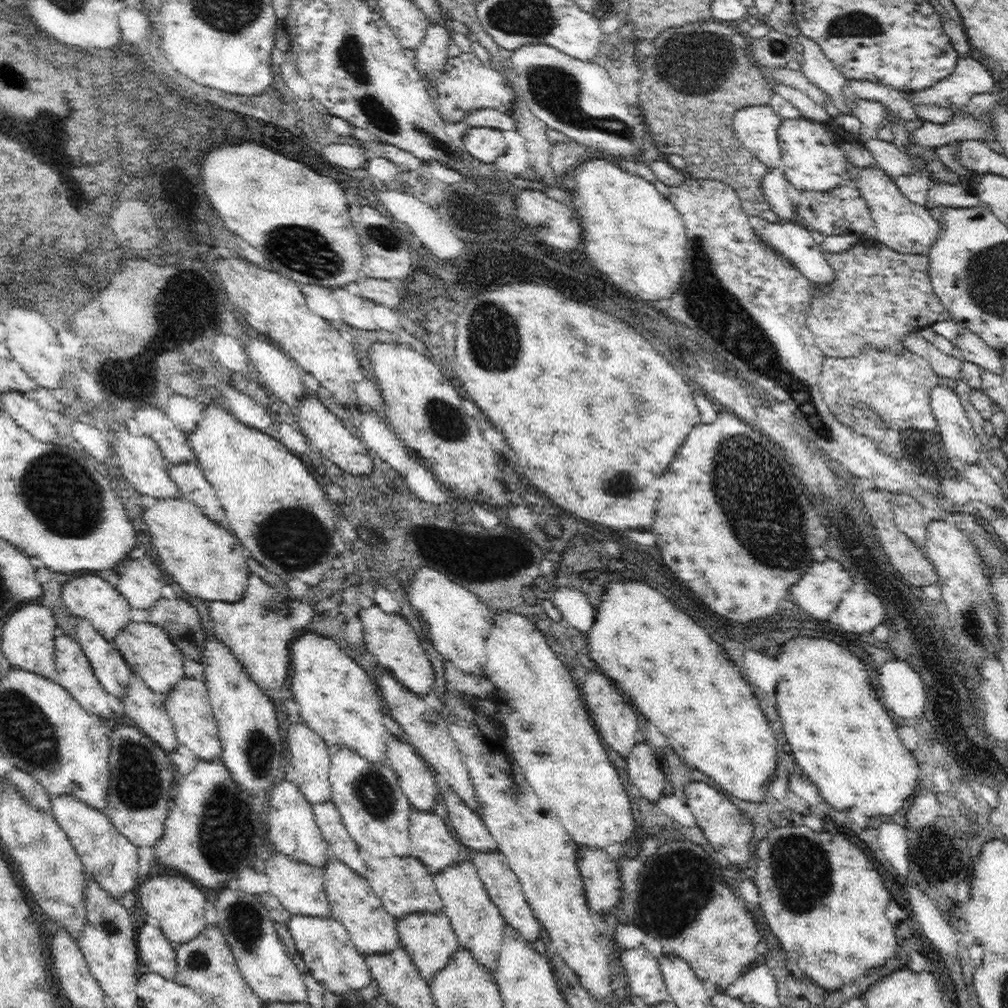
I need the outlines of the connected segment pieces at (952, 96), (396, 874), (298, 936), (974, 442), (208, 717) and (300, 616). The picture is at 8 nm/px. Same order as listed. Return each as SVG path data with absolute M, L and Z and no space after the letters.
M970 57L958 58L954 72L930 88L912 93L914 104L934 102L947 106L952 102L958 110L965 107L974 94L994 91L994 80L986 65Z
M364 856L364 874L372 891L381 900L384 910L397 920L416 914L444 913L444 903L435 888L434 878L418 860L412 859L372 859Z
M291 915L286 925L298 954L324 991L342 996L348 1001L357 999L358 992L372 984L373 978L365 959L358 953L349 932L337 920Z
M936 386L930 392L930 398L946 456L958 458L966 466L976 466L980 462L980 438L966 417L960 398L949 387L943 386Z
M186 677L180 680L176 684L176 688L170 692L170 696L167 697L166 709L176 725L180 744L189 748L201 761L220 760L221 744L206 682Z
M252 573L246 596L240 602L217 601L209 607L214 639L229 650L237 666L260 692L280 690L286 684L294 632L313 621L311 608L303 601L284 596L286 589L286 583L274 588Z

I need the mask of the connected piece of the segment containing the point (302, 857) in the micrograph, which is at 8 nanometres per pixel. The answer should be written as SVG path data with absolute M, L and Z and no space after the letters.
M282 780L270 793L270 813L268 816L268 842L272 846L274 855L284 857L284 860L298 866L311 866L325 869L330 862L329 847L316 827L313 807L297 791L293 783Z

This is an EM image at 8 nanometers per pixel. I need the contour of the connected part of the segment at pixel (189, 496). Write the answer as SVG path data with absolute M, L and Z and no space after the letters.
M196 462L174 466L169 475L185 500L198 502L198 506L208 506L214 502L214 490Z

